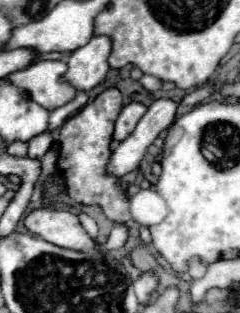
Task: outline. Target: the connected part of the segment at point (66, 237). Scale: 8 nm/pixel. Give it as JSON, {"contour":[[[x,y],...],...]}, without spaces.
{"contour":[[[51,208],[33,210],[25,218],[25,226],[31,234],[37,234],[39,238],[55,246],[79,252],[95,250],[95,240],[85,232],[85,228],[81,226],[79,218],[73,212]]]}

